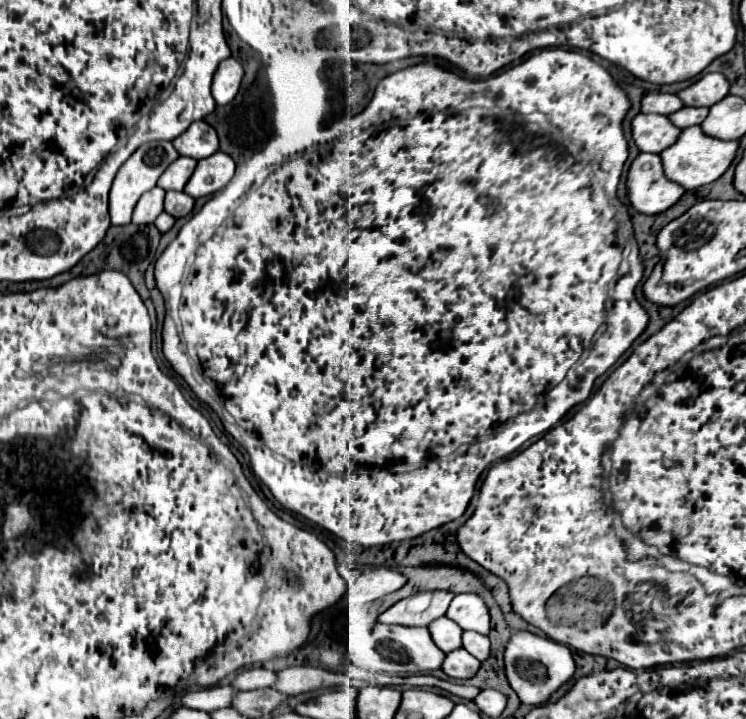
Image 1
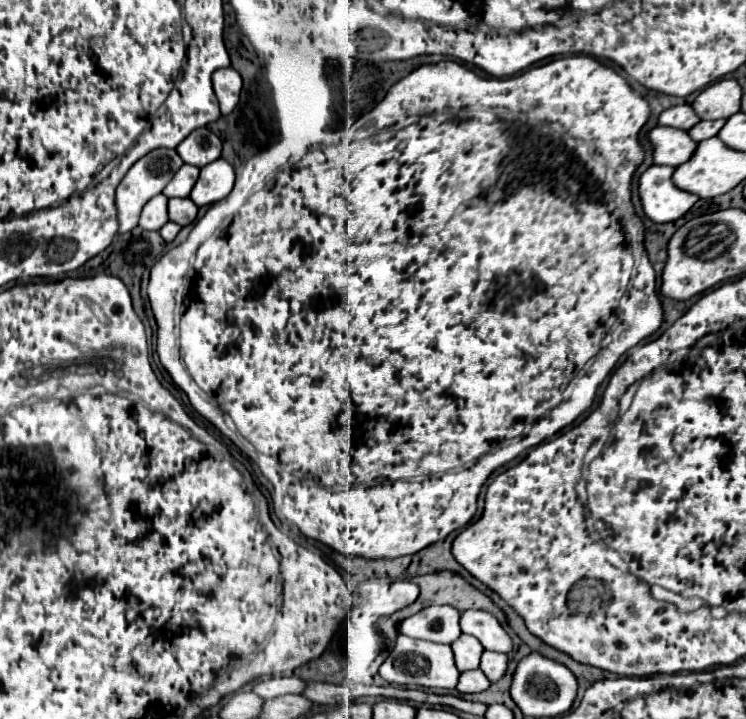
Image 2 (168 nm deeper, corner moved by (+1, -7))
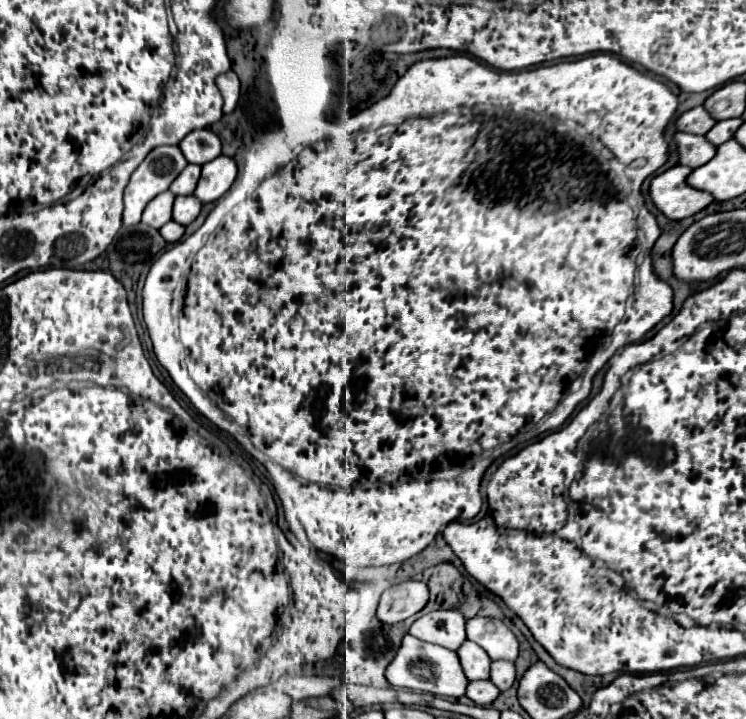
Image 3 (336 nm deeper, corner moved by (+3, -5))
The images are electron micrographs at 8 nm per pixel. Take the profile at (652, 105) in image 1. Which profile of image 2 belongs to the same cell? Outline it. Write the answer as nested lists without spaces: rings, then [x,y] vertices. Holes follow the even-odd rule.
[[[688,104],[682,106],[672,106],[668,110],[664,110],[658,118],[660,126],[672,126],[672,128],[680,128],[680,130],[690,130],[692,126],[696,126],[700,122],[700,118],[696,116],[694,108]]]

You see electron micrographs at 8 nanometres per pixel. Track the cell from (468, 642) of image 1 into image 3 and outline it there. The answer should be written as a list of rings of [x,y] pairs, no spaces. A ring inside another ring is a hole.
[[[506,660],[492,662],[492,666],[490,666],[490,680],[500,690],[508,690],[514,684],[514,678],[516,678],[514,662],[506,662]]]

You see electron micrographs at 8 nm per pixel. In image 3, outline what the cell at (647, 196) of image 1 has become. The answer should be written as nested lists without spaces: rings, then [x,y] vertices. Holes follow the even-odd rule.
[[[678,164],[654,176],[650,182],[650,198],[668,220],[688,218],[714,200],[708,192],[696,190],[686,184],[686,176],[690,172],[692,168]]]

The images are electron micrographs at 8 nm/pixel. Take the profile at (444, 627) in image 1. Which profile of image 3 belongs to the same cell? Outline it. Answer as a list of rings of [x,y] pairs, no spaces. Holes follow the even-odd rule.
[[[466,640],[458,650],[458,658],[462,662],[462,670],[464,670],[468,680],[484,680],[484,678],[488,678],[492,660],[488,658],[488,654],[484,654],[484,650],[480,646]]]

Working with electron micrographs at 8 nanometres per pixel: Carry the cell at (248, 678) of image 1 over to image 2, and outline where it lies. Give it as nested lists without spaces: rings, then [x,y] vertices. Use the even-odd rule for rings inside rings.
[[[290,676],[290,678],[266,678],[256,684],[254,692],[262,696],[264,700],[286,696],[286,694],[302,694],[306,690],[306,682],[302,678]]]

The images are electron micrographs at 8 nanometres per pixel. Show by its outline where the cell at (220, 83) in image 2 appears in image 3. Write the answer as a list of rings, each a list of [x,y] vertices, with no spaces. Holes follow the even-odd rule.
[[[230,70],[230,72],[224,72],[216,78],[216,86],[224,98],[224,114],[230,114],[236,104],[238,104],[238,96],[240,96],[240,80],[238,76]]]

